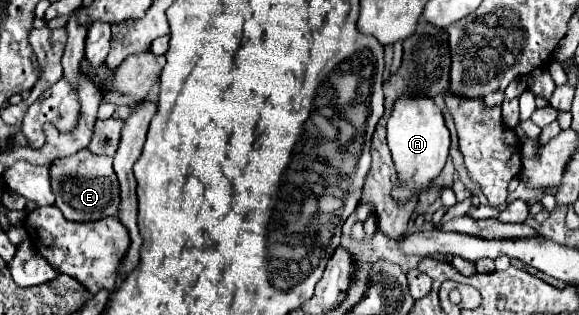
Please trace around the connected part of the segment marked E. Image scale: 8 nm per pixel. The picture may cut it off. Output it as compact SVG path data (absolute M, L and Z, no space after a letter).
M81 149L75 155L53 159L49 165L51 189L55 193L55 207L67 221L99 221L103 217L115 217L119 213L119 181L113 171L113 157L95 155L89 149Z

